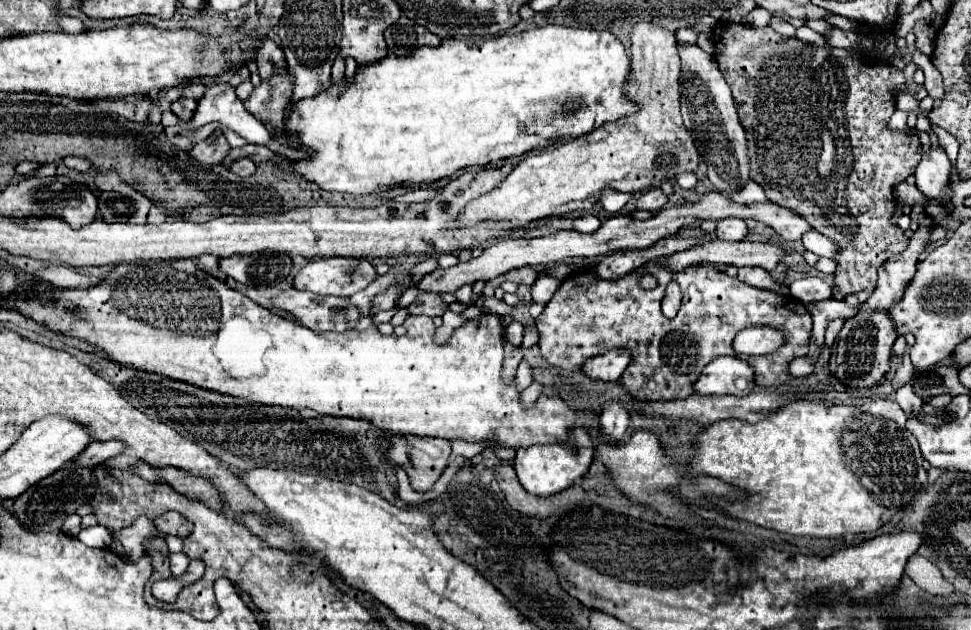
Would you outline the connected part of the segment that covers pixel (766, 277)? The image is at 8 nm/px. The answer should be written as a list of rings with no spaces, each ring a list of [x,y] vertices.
[[[739,268],[737,278],[749,286],[755,286],[761,290],[773,290],[779,296],[785,294],[785,286],[779,282],[773,282],[771,274],[767,274],[767,270],[763,270],[763,268]]]

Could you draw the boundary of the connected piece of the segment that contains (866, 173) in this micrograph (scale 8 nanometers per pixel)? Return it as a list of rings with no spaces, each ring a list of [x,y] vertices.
[[[717,22],[713,28],[713,38],[715,38],[715,60],[721,66],[721,74],[727,80],[733,100],[737,104],[737,114],[741,120],[741,126],[745,128],[747,136],[747,154],[749,154],[749,176],[753,182],[757,182],[763,190],[765,196],[785,208],[795,210],[799,216],[803,216],[815,230],[825,234],[827,238],[833,238],[833,242],[841,248],[839,256],[835,256],[835,286],[833,286],[833,298],[835,300],[845,300],[847,294],[861,292],[861,290],[873,290],[877,286],[877,268],[891,258],[893,254],[899,254],[907,248],[907,236],[903,234],[901,228],[893,224],[893,214],[897,210],[897,200],[895,200],[895,186],[903,182],[907,176],[911,176],[917,168],[917,162],[921,160],[921,146],[919,136],[916,134],[906,134],[889,130],[887,122],[893,116],[895,108],[895,92],[899,86],[905,84],[905,74],[903,70],[885,64],[885,60],[875,60],[875,58],[855,58],[851,56],[849,50],[839,50],[839,48],[823,48],[823,46],[813,46],[807,42],[801,42],[799,38],[787,38],[777,34],[773,28],[755,28],[747,24],[735,24],[735,22]]]

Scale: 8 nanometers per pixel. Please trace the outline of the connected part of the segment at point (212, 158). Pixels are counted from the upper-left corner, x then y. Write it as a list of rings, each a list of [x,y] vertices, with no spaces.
[[[223,134],[217,136],[217,140],[213,144],[207,144],[207,142],[201,142],[197,146],[193,146],[193,150],[189,152],[189,156],[201,164],[221,164],[223,158],[227,156],[229,152],[229,144],[225,140]]]

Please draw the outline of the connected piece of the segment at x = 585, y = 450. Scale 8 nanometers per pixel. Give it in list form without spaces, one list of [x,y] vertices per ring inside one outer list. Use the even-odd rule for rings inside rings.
[[[575,426],[571,430],[569,438],[571,440],[567,440],[563,444],[543,444],[543,446],[517,448],[513,466],[515,466],[515,472],[517,472],[521,486],[529,494],[537,494],[537,496],[557,494],[557,492],[569,488],[577,478],[587,474],[589,464],[591,464],[593,454],[595,454],[595,448],[593,448],[593,442],[589,440],[589,434],[585,432],[585,428]]]

